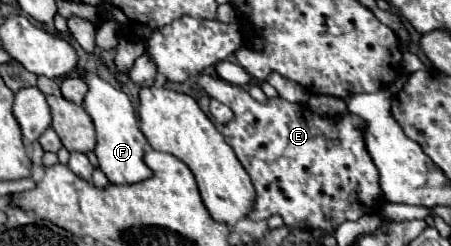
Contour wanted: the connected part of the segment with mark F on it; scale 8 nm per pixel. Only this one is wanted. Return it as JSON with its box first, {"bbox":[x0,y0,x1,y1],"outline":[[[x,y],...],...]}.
{"bbox":[83,74,153,184],"outline":[[[87,74],[85,82],[89,86],[89,92],[83,100],[83,108],[93,118],[95,132],[97,132],[97,148],[95,156],[99,160],[99,168],[109,178],[111,184],[137,184],[153,176],[153,172],[147,168],[143,154],[147,148],[147,138],[139,130],[139,120],[135,116],[135,110],[121,90],[101,80],[97,74]]]}

